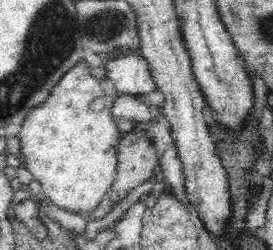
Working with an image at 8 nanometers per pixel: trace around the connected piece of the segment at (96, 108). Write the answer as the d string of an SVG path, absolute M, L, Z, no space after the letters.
M86 61L75 64L54 85L47 99L25 116L19 133L24 165L33 175L32 179L41 184L48 202L89 220L93 219L92 214L107 197L116 178L117 146L121 139L112 116L114 100L109 99L100 82L91 74Z

